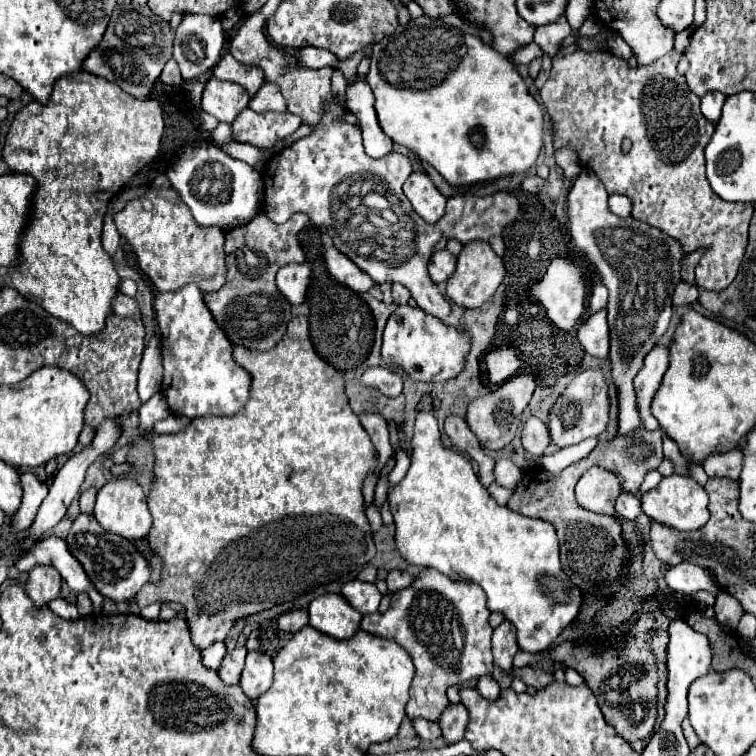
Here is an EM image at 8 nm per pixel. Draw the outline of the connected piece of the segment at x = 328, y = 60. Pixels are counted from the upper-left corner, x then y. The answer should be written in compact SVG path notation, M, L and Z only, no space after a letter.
M302 49L296 53L300 57L300 61L312 69L318 67L336 67L340 61L336 61L336 57L332 57L332 53L326 53L324 49Z

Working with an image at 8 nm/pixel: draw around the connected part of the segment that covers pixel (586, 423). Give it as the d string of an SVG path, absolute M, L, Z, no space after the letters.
M584 371L566 389L566 393L556 401L550 413L550 437L558 447L568 447L580 443L588 437L598 437L608 423L608 385L600 371Z

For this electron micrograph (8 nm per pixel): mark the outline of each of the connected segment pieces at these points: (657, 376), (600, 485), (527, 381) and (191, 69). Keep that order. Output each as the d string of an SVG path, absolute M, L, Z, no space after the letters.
M656 345L646 355L644 367L634 379L634 387L636 387L636 395L638 395L638 409L644 419L644 427L648 431L656 431L660 427L656 417L650 413L650 401L652 401L656 389L660 387L660 381L662 381L662 375L666 369L668 369L668 347Z
M590 467L576 485L576 501L594 513L614 513L614 501L622 493L618 477L600 467Z
M520 373L520 375L510 377L500 389L492 391L484 397L478 397L468 405L466 423L484 449L500 451L506 445L510 445L510 441L516 437L516 431L518 431L518 425L522 419L522 411L528 407L534 389L536 389L534 375L532 373Z
M184 15L176 29L172 57L184 79L196 79L218 63L222 47L224 31L218 17Z

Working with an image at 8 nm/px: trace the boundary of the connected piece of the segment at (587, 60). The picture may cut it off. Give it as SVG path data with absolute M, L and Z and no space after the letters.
M576 49L570 55L552 59L552 73L540 89L540 97L554 123L554 149L574 149L580 165L596 173L610 195L620 193L632 201L634 219L660 227L670 237L682 241L686 253L710 247L696 267L696 285L708 291L722 291L734 281L742 263L754 207L752 203L728 203L712 193L704 171L704 149L714 133L714 123L708 123L700 113L700 97L688 89L684 75L678 73L678 61L680 53L670 51L652 65L632 69L626 59L610 51L588 53Z

